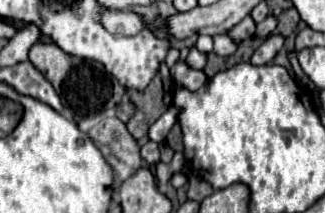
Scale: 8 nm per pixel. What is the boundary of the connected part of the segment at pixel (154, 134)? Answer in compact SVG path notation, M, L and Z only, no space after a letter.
M171 105L171 107L149 127L149 139L155 141L155 143L163 143L165 137L167 137L167 133L171 131L171 127L177 123L179 113L181 113L181 109L175 107L175 105Z

